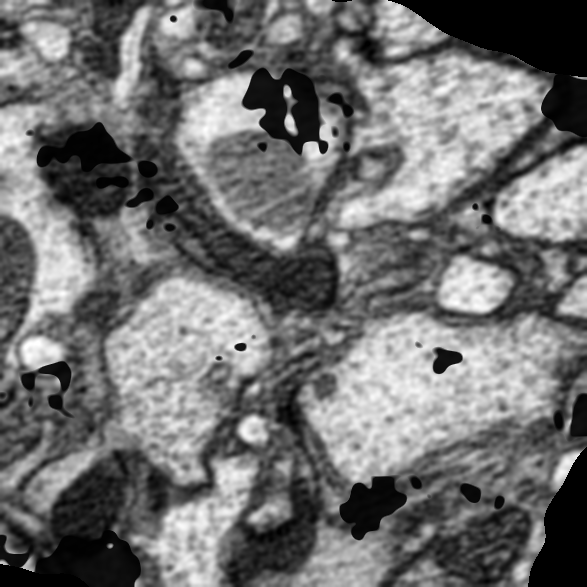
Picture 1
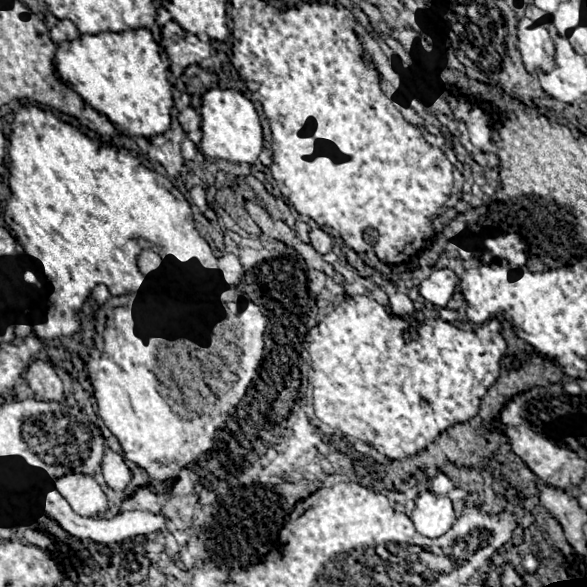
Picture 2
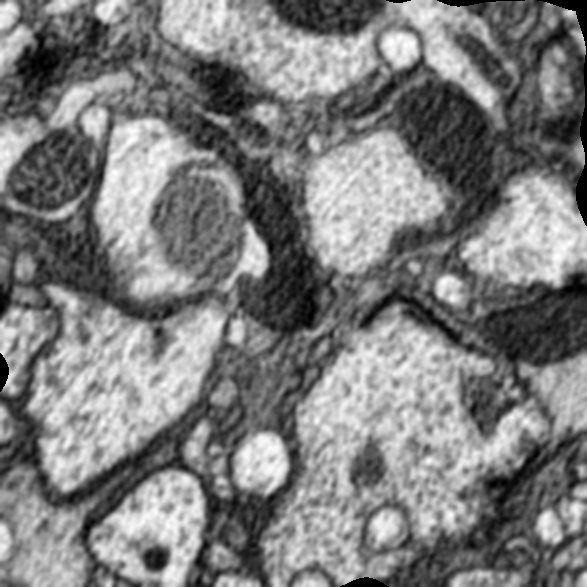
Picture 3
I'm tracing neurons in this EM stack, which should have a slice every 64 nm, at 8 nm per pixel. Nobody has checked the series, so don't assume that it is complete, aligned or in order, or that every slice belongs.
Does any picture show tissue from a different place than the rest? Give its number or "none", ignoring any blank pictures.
none

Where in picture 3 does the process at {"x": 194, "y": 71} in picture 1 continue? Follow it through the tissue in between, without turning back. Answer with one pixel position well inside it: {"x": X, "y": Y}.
{"x": 93, "y": 121}

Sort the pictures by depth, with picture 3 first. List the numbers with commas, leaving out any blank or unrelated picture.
3, 2, 1

